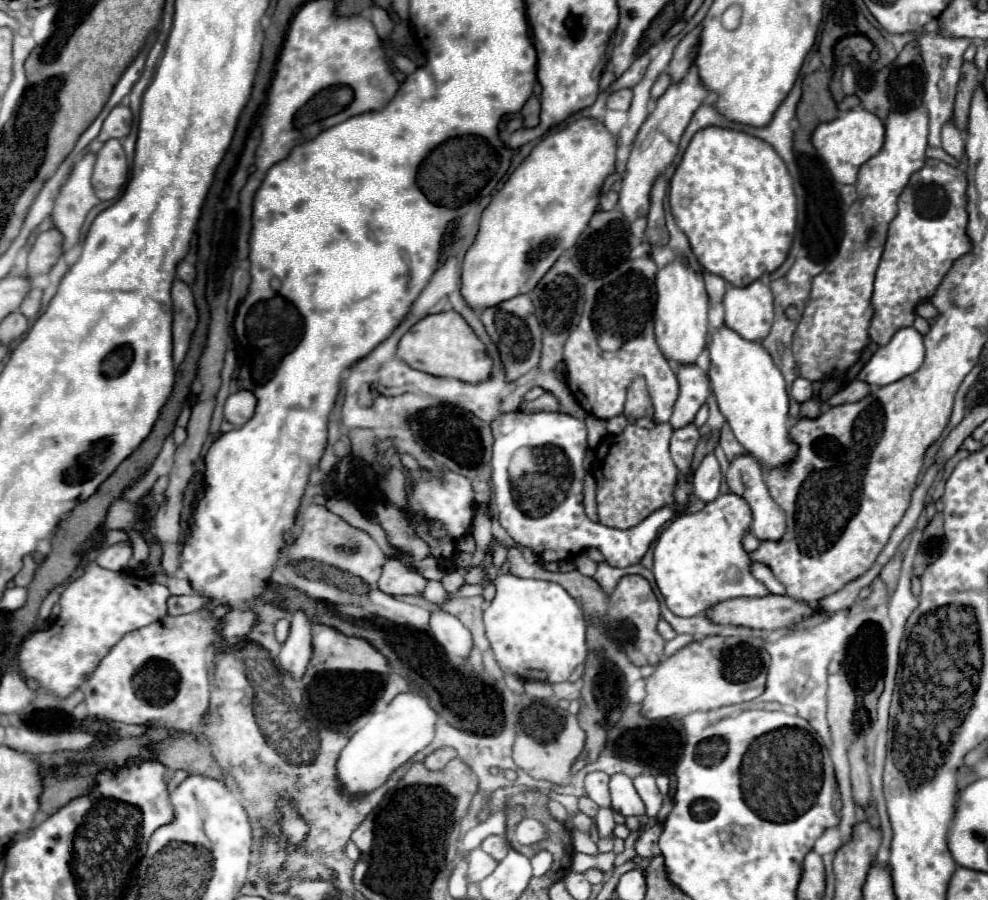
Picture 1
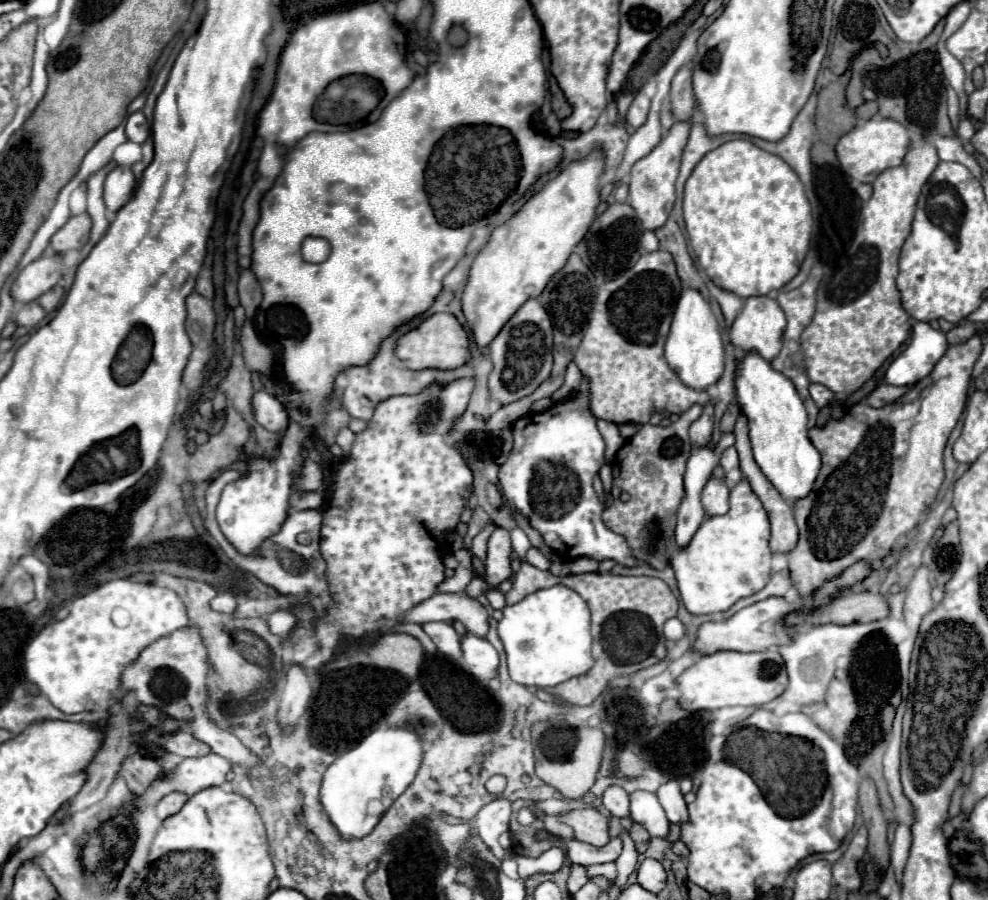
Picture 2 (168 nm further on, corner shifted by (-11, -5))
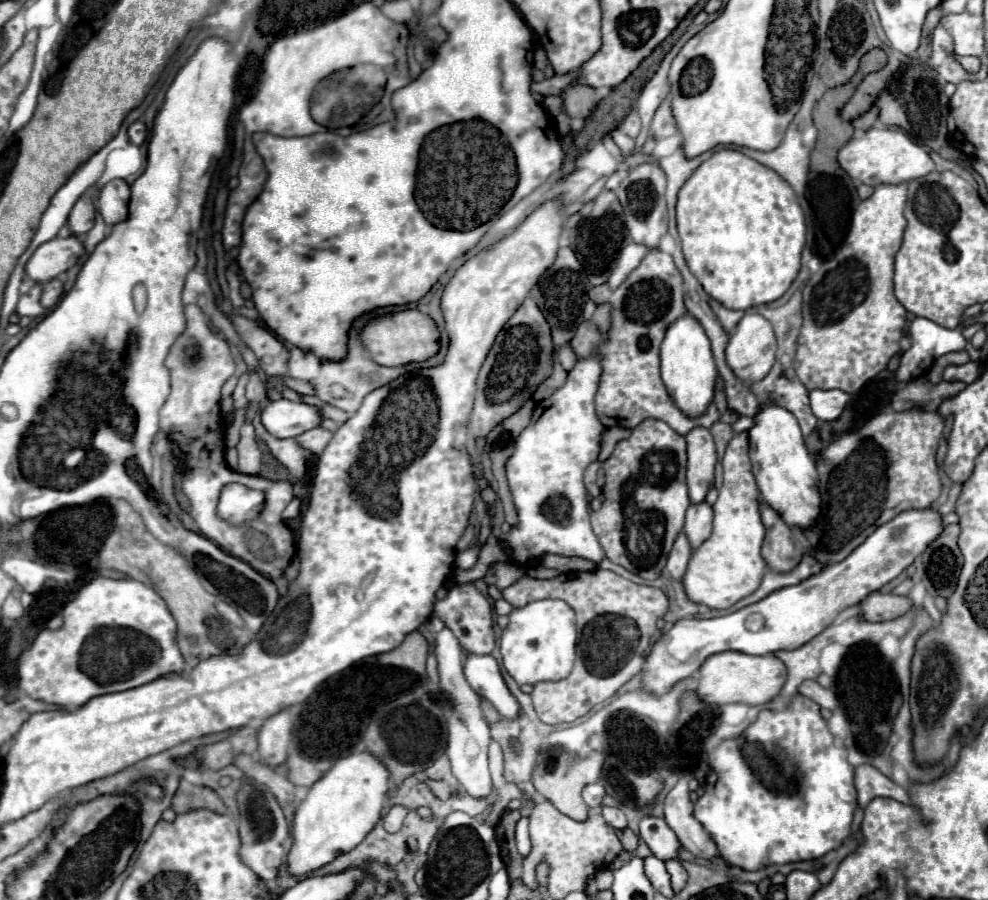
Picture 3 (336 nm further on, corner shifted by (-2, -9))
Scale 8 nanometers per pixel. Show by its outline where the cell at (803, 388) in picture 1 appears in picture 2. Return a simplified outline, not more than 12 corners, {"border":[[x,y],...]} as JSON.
{"border":[[811,384],[813,402],[823,408],[833,402],[833,392],[823,384]]}

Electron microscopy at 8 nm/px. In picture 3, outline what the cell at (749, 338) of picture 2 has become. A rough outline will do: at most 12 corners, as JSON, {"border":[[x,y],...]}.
{"border":[[746,312],[726,346],[728,366],[750,386],[774,366],[776,336]]}

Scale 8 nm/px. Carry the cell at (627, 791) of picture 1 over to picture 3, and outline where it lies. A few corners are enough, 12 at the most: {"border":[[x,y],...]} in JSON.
{"border":[[662,818],[640,822],[640,834],[656,858],[678,858],[680,840]]}

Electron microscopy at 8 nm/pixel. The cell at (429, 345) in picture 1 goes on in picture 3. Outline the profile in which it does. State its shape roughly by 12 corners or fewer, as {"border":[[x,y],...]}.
{"border":[[418,310],[370,320],[360,340],[380,366],[438,352],[438,328]]}

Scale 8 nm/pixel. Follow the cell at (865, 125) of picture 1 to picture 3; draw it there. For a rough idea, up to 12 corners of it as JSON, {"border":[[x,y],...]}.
{"border":[[870,128],[838,152],[852,180],[902,184],[936,170],[902,130]]}

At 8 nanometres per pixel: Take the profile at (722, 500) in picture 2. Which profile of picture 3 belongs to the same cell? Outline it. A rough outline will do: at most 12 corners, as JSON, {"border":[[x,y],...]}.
{"border":[[692,504],[684,534],[696,550],[712,532],[712,506]]}

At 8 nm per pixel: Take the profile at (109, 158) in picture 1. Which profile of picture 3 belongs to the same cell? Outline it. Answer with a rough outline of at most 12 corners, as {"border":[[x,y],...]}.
{"border":[[130,186],[100,188],[98,212],[108,226],[128,218]]}

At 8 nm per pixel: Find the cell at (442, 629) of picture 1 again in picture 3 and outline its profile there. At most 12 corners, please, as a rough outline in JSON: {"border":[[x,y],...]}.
{"border":[[468,654],[468,684],[502,718],[516,720],[520,704],[492,656]]}

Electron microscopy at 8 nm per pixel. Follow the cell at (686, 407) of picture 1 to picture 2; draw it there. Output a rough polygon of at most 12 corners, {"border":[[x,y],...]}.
{"border":[[713,404],[689,428],[691,442],[705,446],[713,430]]}

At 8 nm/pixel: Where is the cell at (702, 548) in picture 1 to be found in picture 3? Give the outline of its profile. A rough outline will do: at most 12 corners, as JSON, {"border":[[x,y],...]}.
{"border":[[734,434],[712,534],[692,552],[690,600],[730,608],[760,586],[764,524],[748,458]]}

